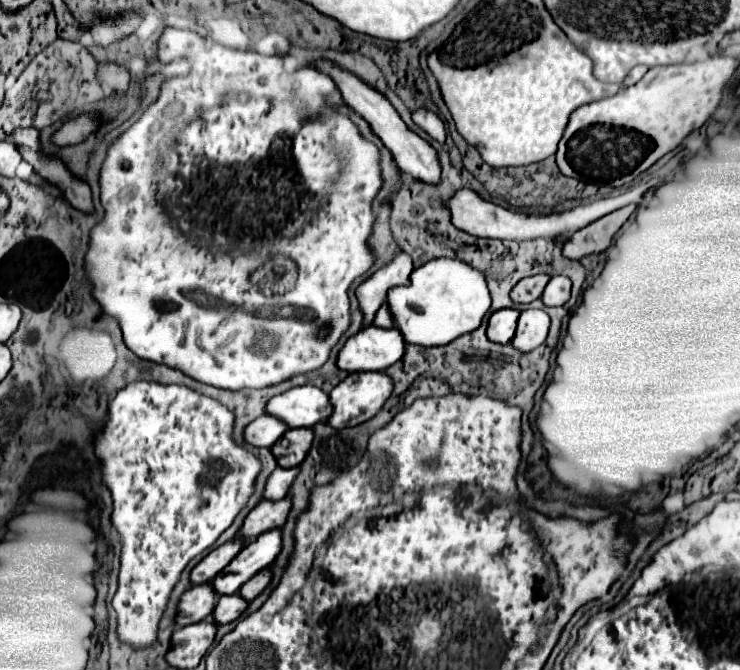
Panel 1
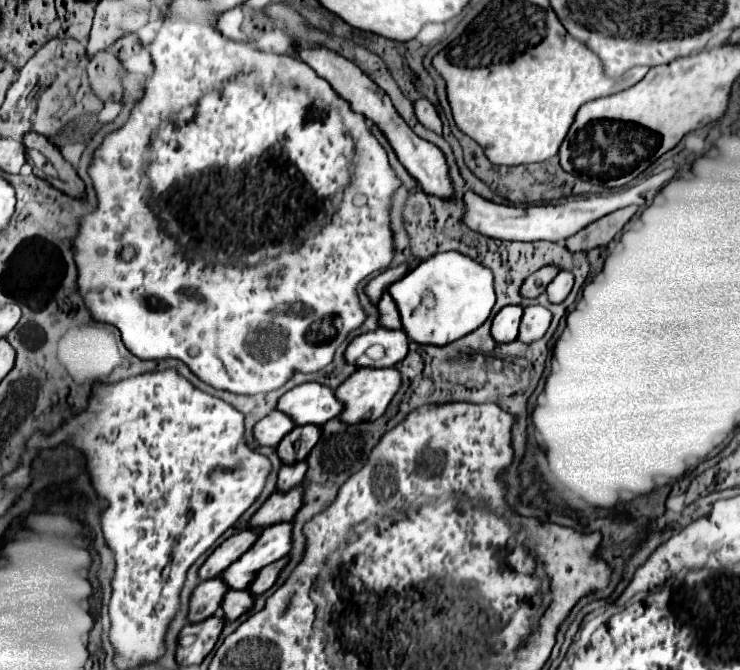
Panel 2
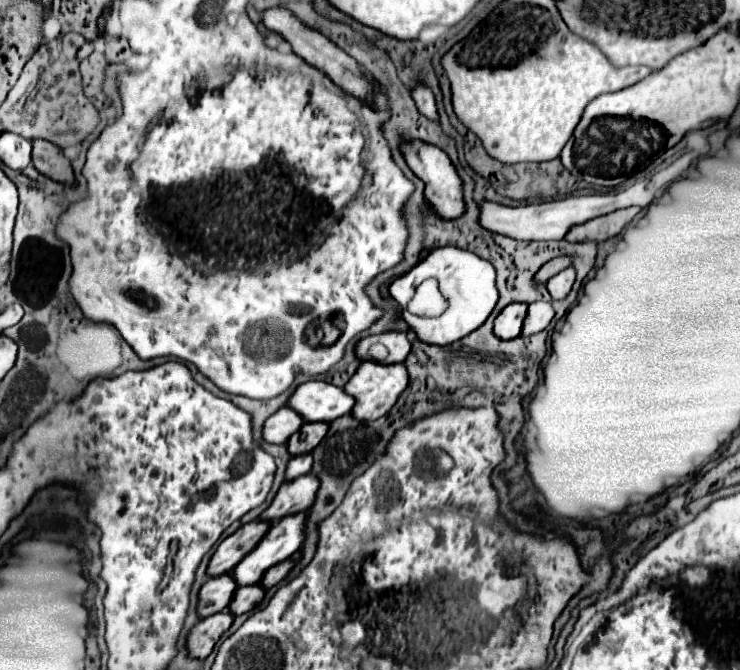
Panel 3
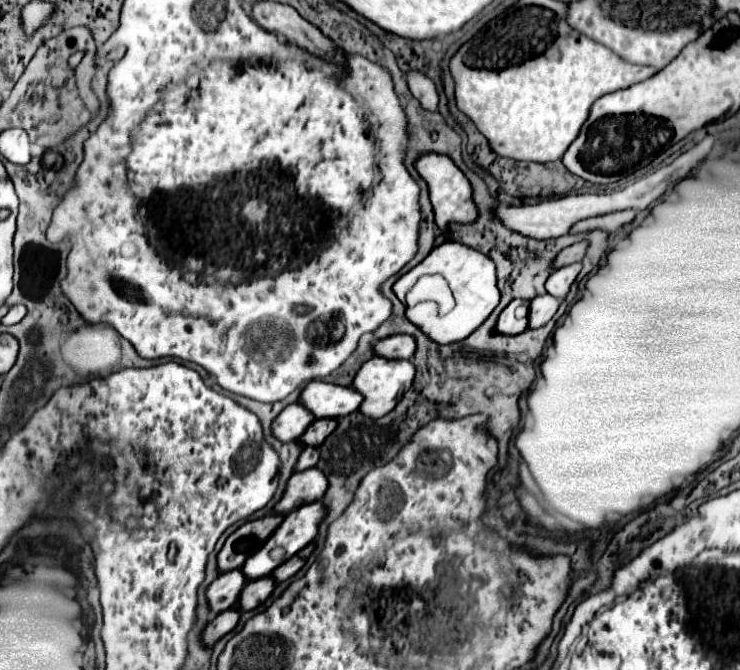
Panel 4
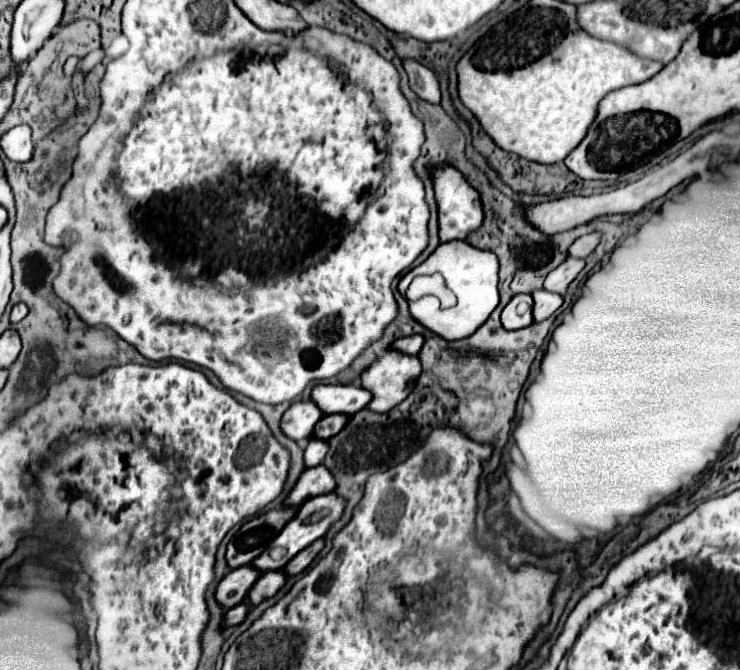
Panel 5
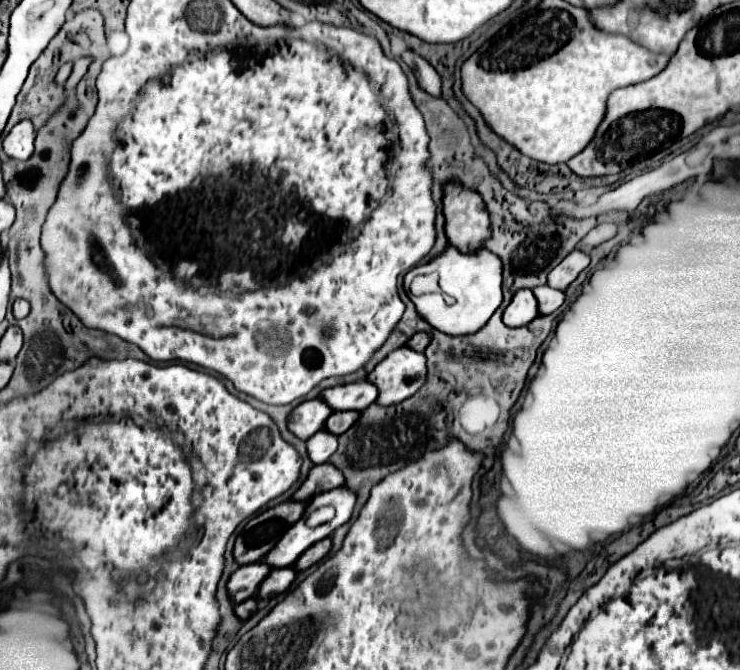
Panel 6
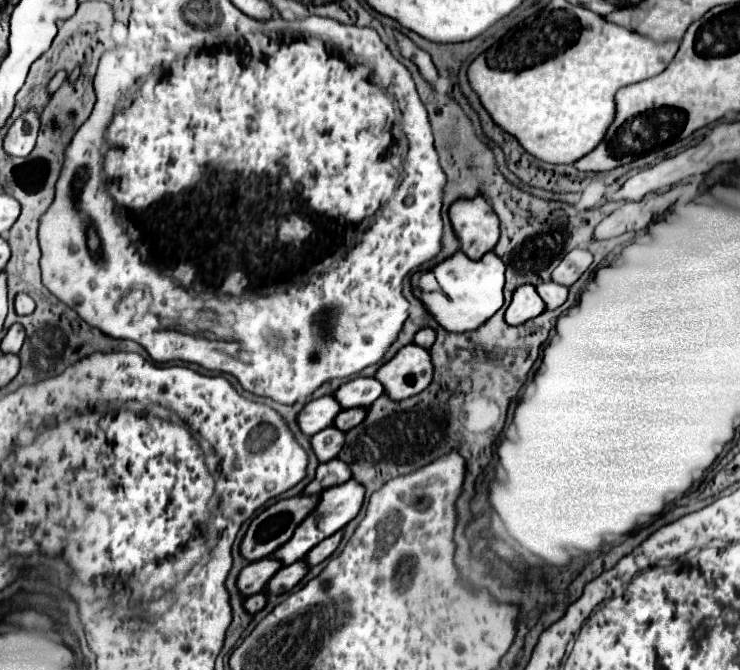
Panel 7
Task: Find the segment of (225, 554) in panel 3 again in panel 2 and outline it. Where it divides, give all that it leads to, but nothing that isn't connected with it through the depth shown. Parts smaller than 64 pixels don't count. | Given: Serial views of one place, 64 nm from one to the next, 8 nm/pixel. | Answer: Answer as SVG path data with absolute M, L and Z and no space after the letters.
M240 530L234 536L226 538L210 556L208 560L202 564L200 568L200 578L208 580L208 578L218 578L232 562L236 562L244 552L248 552L248 548L252 548L252 544L256 542L256 538L260 536L260 530Z

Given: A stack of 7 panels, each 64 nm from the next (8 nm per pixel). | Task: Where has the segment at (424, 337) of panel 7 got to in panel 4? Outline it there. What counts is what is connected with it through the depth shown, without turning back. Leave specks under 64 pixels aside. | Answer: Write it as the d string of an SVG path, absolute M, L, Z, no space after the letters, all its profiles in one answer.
M396 334L396 336L388 336L384 340L380 340L376 344L376 354L384 356L384 358L412 358L416 352L416 340L414 336L406 336L406 334Z

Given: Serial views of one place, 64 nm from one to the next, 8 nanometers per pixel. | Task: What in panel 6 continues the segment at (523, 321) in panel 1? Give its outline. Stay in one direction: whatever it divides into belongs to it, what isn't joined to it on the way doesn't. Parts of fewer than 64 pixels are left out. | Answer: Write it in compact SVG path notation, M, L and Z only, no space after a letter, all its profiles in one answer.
M548 284L536 286L532 292L540 304L540 314L552 314L554 310L558 310L564 304L564 298L566 298L566 294L562 290L550 288Z

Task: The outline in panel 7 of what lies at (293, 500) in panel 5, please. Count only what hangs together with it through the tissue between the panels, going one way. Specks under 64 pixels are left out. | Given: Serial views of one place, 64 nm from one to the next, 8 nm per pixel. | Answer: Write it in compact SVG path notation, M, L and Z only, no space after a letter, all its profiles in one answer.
M334 458L326 464L320 464L316 470L316 478L306 486L306 494L320 494L332 486L344 484L346 480L352 478L352 472L348 468L348 464L340 458Z

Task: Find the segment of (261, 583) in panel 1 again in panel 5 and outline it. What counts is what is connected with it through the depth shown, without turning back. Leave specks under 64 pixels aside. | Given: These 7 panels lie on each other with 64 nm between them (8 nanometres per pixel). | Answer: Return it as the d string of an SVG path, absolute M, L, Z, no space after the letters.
M322 538L316 540L316 542L312 542L308 548L304 548L304 552L300 552L298 556L292 558L292 564L288 564L288 568L284 568L284 572L290 574L290 576L300 574L300 572L306 570L306 568L310 566L310 562L322 552L322 548L324 548L324 540L322 540Z

